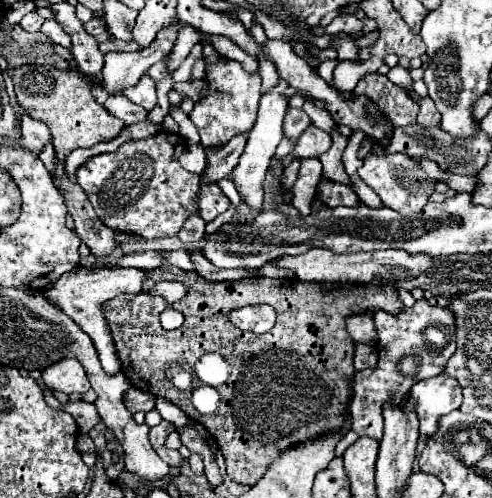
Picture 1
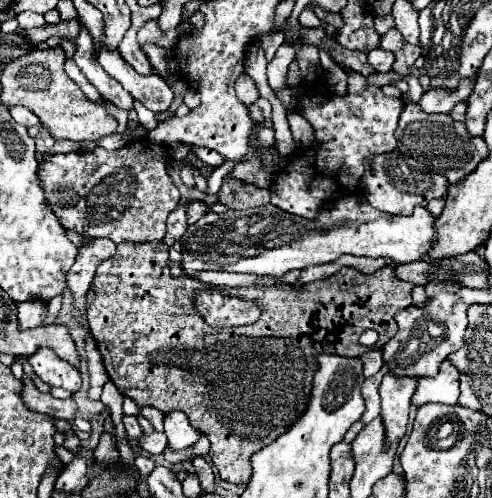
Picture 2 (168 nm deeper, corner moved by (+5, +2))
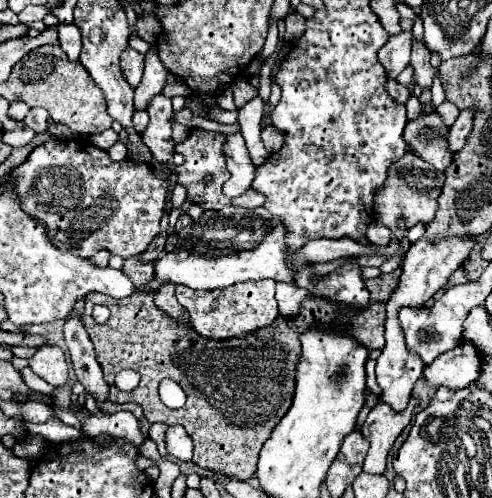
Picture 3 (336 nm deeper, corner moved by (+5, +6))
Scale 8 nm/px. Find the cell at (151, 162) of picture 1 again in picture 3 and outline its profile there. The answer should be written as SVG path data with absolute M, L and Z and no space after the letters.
M49 140L37 146L29 158L13 170L13 176L19 182L17 194L21 198L23 210L49 228L51 240L61 250L73 250L83 258L91 258L95 252L107 248L111 254L129 258L145 252L145 248L161 230L159 220L165 212L169 182L153 176L149 164L133 164L129 158L113 162L105 150L91 146L89 142Z

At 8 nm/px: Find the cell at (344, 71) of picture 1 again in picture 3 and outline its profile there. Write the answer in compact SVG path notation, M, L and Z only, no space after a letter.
M401 32L397 36L391 36L387 40L387 44L379 50L379 62L385 68L389 78L397 78L401 74L401 70L409 64L409 56L411 56L411 32Z

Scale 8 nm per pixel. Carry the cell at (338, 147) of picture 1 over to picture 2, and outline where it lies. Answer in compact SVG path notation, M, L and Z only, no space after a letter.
M393 70L388 73L377 72L377 74L373 74L373 76L366 78L368 84L379 87L383 87L401 79L402 76Z

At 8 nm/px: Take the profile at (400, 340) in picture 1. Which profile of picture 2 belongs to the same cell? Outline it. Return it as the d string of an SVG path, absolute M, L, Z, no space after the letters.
M441 292L435 298L431 298L431 302L425 308L409 306L395 314L399 332L383 348L385 364L375 376L365 378L361 388L361 394L365 398L365 414L361 416L363 424L369 424L373 418L379 416L379 384L385 372L393 372L395 376L435 376L439 372L441 360L445 360L449 354L461 348L467 328L467 308L469 306L457 294Z

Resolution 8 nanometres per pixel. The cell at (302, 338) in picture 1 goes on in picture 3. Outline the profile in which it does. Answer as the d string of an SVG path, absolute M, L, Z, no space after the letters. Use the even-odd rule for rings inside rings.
M143 254L125 258L123 272L133 280L137 292L125 300L113 300L111 296L101 296L93 292L85 298L83 322L97 350L97 360L103 368L105 380L111 384L109 400L115 404L137 402L149 422L181 424L189 432L195 444L193 462L209 468L213 472L225 474L233 480L249 480L257 470L257 456L265 440L271 436L279 420L289 412L295 392L295 372L301 354L301 332L309 328L347 332L367 350L383 350L385 346L385 304L395 292L401 276L401 266L391 274L381 274L379 278L365 280L371 292L367 308L345 308L335 300L325 300L319 296L307 296L301 306L301 314L293 320L281 320L281 314L269 328L259 328L243 338L229 340L205 340L193 330L191 324L177 324L169 320L153 304L155 292L141 292L149 280L153 280L153 262L145 264ZM95 304L103 304L111 310L111 318L105 324L97 324L91 316ZM123 368L131 368L141 374L141 384L131 392L121 392L113 386L115 374ZM171 378L187 394L187 402L179 410L167 408L159 398L159 382Z

